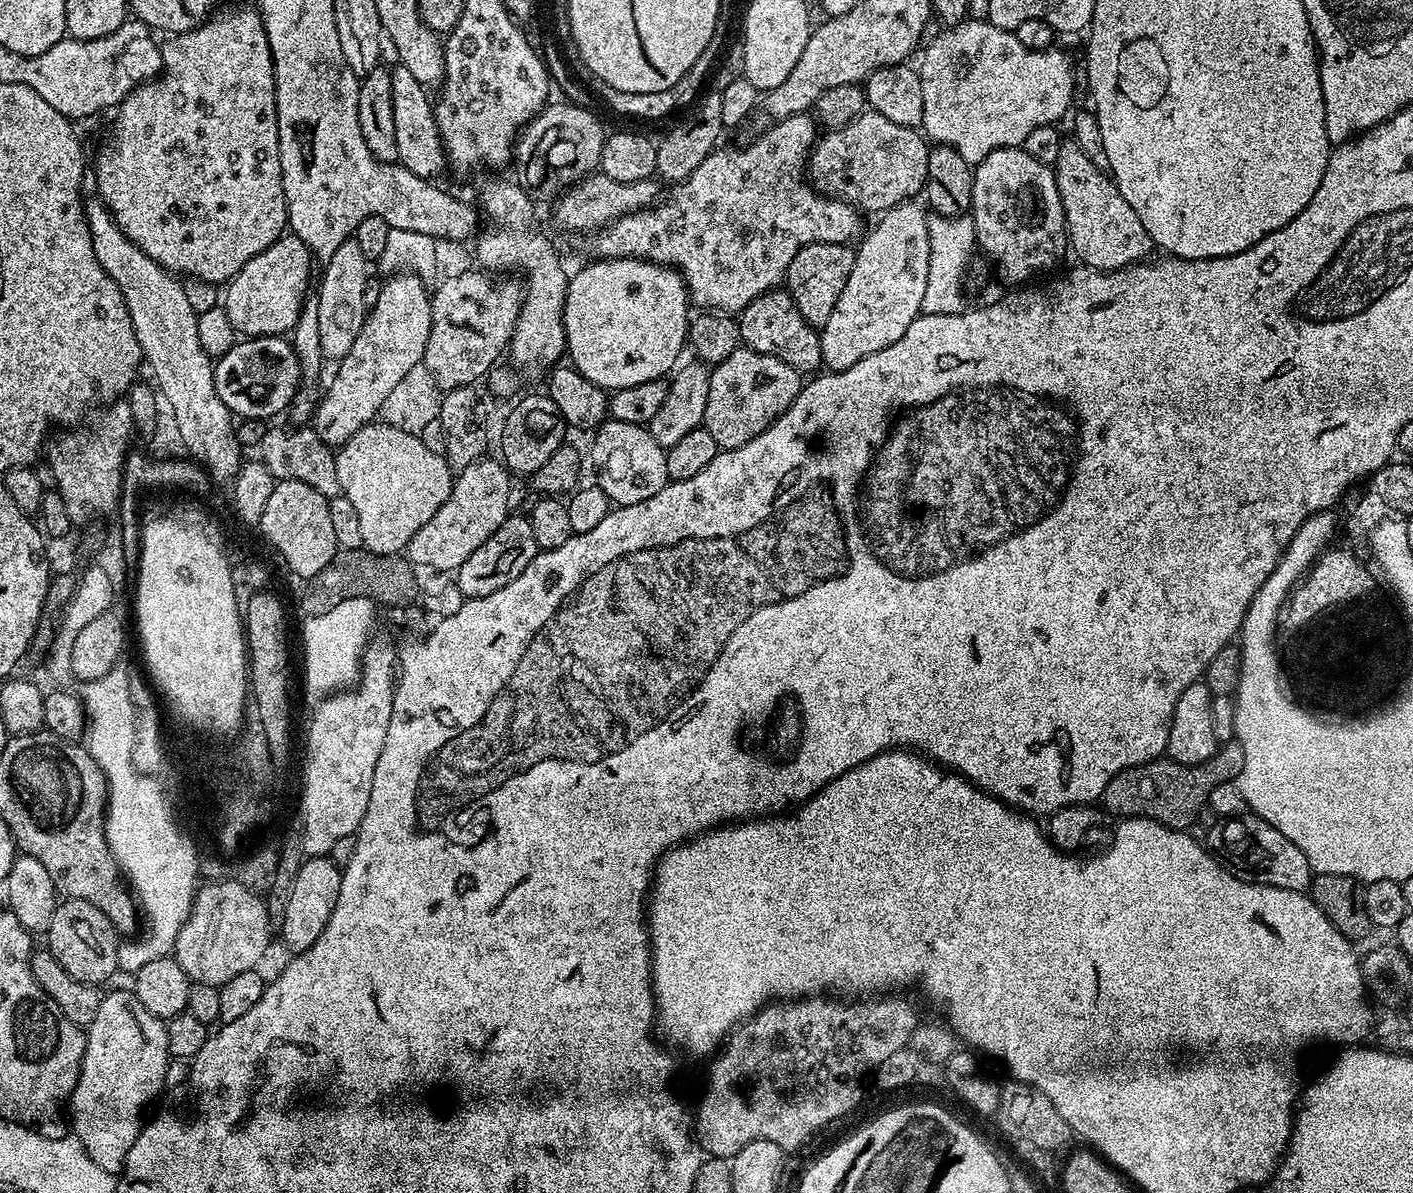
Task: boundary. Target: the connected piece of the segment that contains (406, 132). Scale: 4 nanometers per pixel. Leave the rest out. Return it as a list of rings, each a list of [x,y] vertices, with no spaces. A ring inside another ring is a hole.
[[[403,66],[391,69],[392,97],[394,98],[394,130],[398,138],[398,160],[424,180],[432,180],[440,171],[445,171],[446,157],[444,143],[440,141],[440,131],[436,125],[434,104],[428,101],[429,89],[410,74]]]

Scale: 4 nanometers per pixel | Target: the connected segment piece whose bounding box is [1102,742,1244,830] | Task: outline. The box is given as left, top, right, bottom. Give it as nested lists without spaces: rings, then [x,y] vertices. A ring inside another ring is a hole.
[[[1239,742],[1219,745],[1215,754],[1201,764],[1180,764],[1176,760],[1167,758],[1151,760],[1149,764],[1139,764],[1133,768],[1128,768],[1125,772],[1119,772],[1106,786],[1102,804],[1109,813],[1112,811],[1116,818],[1153,820],[1159,824],[1165,824],[1167,828],[1185,830],[1192,823],[1196,822],[1196,815],[1203,806],[1207,805],[1214,786],[1222,786],[1223,784],[1239,781],[1243,765],[1244,751]]]

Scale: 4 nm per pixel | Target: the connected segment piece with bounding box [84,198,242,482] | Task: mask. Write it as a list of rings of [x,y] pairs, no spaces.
[[[91,199],[84,200],[84,218],[94,242],[94,254],[102,270],[106,270],[118,290],[122,290],[143,359],[156,375],[154,384],[163,403],[165,400],[172,407],[176,432],[189,452],[185,453],[204,468],[213,481],[231,481],[242,463],[242,446],[236,437],[232,411],[216,393],[213,357],[208,356],[198,338],[198,308],[192,305],[187,290],[179,284],[181,281],[126,238],[100,199]]]

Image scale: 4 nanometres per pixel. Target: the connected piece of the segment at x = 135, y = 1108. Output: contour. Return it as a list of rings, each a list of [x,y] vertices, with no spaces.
[[[108,992],[104,1001],[98,1006],[98,1014],[94,1014],[91,1024],[87,1025],[86,1050],[82,1058],[82,1066],[78,1074],[78,1082],[72,1091],[72,1099],[66,1108],[72,1112],[71,1135],[84,1147],[86,1154],[102,1170],[113,1174],[119,1173],[126,1162],[126,1154],[130,1154],[130,1146],[138,1138],[140,1129],[145,1123],[144,1111],[152,1104],[152,1099],[159,1092],[165,1091],[164,1075],[170,1061],[168,1054],[168,1029],[165,1021],[158,1019],[142,1002],[138,1002],[135,992]]]

